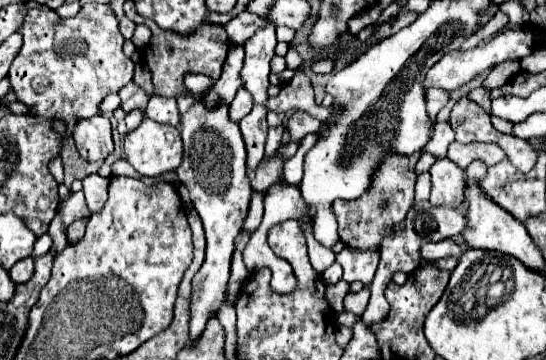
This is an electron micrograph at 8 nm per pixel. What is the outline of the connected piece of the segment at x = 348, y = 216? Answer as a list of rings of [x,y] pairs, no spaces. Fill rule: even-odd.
[[[390,152],[388,156],[382,158],[378,168],[374,170],[370,188],[360,198],[332,202],[332,212],[338,218],[338,234],[346,246],[356,250],[380,250],[380,242],[390,232],[390,226],[402,222],[406,212],[414,204],[414,184],[416,184],[414,166],[418,158],[420,152],[412,156]]]

